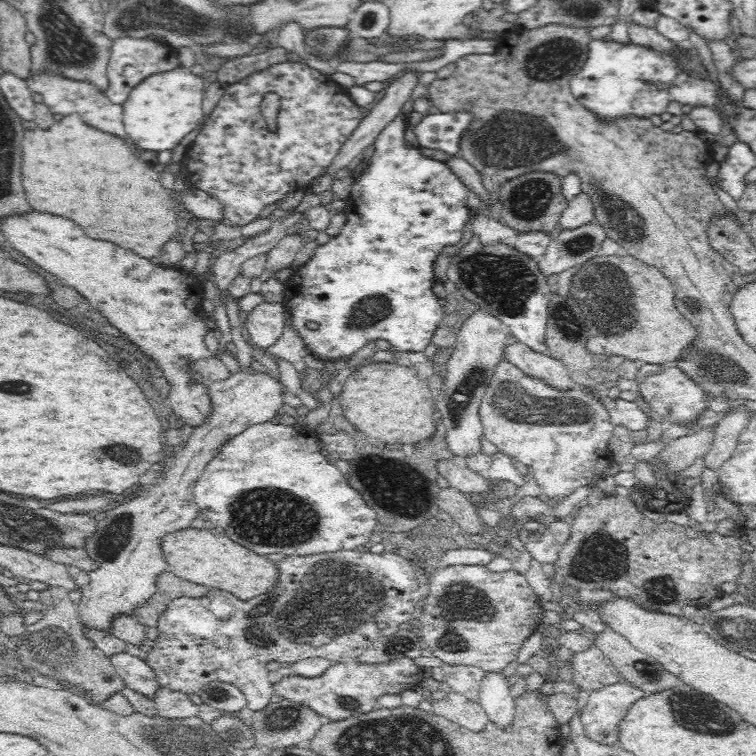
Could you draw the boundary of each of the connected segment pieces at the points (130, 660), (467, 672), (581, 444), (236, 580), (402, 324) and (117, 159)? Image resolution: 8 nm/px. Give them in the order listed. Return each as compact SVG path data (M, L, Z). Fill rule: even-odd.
M129 653L114 654L114 656L110 656L109 660L114 666L118 677L124 680L126 687L151 698L151 694L158 683L156 683L156 678L154 678L147 662Z
M443 663L445 682L454 693L462 694L471 701L478 702L479 688L487 673L480 668L467 665Z
M504 360L496 366L490 384L479 399L477 417L481 434L500 452L530 466L531 478L540 486L544 499L552 500L562 496L575 499L584 486L592 485L595 479L602 476L605 466L610 466L607 464L607 445L614 427L607 421L602 406L576 387L568 392L556 392L528 378L512 363Z
M187 528L167 534L161 542L163 556L169 565L168 570L188 582L210 587L212 590L225 591L238 601L250 601L258 596L268 595L278 584L277 563L267 560L225 534L210 529Z
M398 116L390 124L386 125L386 128L375 138L376 151L370 159L366 160L368 165L360 172L360 176L354 179L352 190L350 190L350 194L345 199L346 207L344 208L344 213L347 218L345 225L342 226L337 236L331 237L326 244L317 246L316 254L303 266L296 269L294 274L290 276L290 280L285 284L284 303L291 312L294 327L304 337L304 341L306 341L306 345L308 345L311 352L322 360L327 360L328 358L336 360L340 356L352 354L358 351L366 342L379 339L376 336L380 336L380 334L388 336L384 340L390 344L390 352L394 352L394 355L400 354L400 352L422 352L430 343L430 338L432 338L436 326L450 317L446 305L434 295L434 290L432 289L434 288L434 282L437 282L434 264L436 264L436 259L444 248L454 246L454 244L458 244L462 240L464 228L466 228L466 224L470 220L471 209L466 205L469 191L456 177L455 172L446 161L434 160L434 158L424 154L422 147L412 146L412 144L408 144L404 140L404 124L406 124L406 121L406 117ZM306 322L316 322L316 326L308 328Z
M76 114L66 116L50 130L34 130L24 134L22 182L32 208L42 214L68 218L76 222L90 238L118 242L120 246L146 259L161 258L164 254L164 244L179 238L183 225L178 220L177 207L173 199L166 194L164 186L158 180L150 178L150 166L130 154L126 142L86 126Z

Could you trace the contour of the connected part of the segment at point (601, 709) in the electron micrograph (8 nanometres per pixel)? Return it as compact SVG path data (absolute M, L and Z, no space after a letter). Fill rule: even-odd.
M622 681L591 690L578 711L584 736L600 745L617 746L623 718L630 706L644 696L642 690Z

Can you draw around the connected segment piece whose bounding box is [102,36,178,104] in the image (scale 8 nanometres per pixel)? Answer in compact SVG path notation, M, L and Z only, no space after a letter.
M119 36L109 40L108 53L109 57L105 66L107 85L102 91L114 104L126 102L130 90L138 82L142 82L146 76L170 70L178 65L178 55L176 55L176 51L172 46L154 44L153 42L130 36Z

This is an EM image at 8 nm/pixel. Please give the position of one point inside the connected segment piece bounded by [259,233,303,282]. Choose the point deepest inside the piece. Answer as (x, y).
(283, 254)

